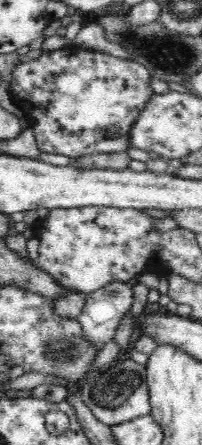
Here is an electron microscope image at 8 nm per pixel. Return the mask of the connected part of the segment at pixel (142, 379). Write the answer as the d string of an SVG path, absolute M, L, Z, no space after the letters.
M121 354L110 365L101 366L99 370L88 373L88 377L82 381L81 401L101 423L110 427L149 415L150 390L146 375L146 365L139 365Z

